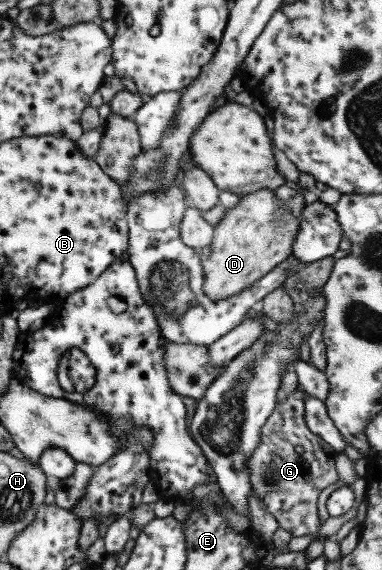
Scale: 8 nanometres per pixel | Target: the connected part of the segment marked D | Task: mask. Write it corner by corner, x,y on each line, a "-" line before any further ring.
261,189
238,198
238,205
224,209
224,217
213,226
212,243
199,252
204,271
202,291
212,301
235,296
283,262
291,254
292,241
298,231
299,219
274,197
272,189

